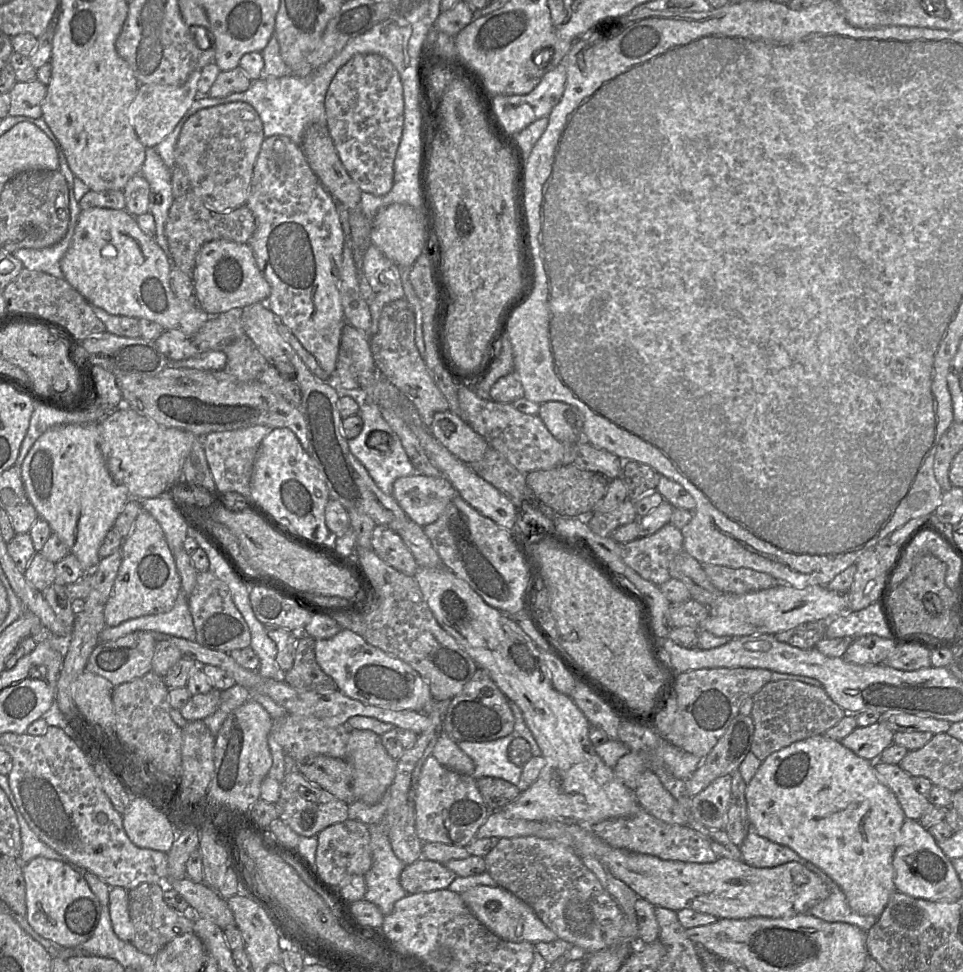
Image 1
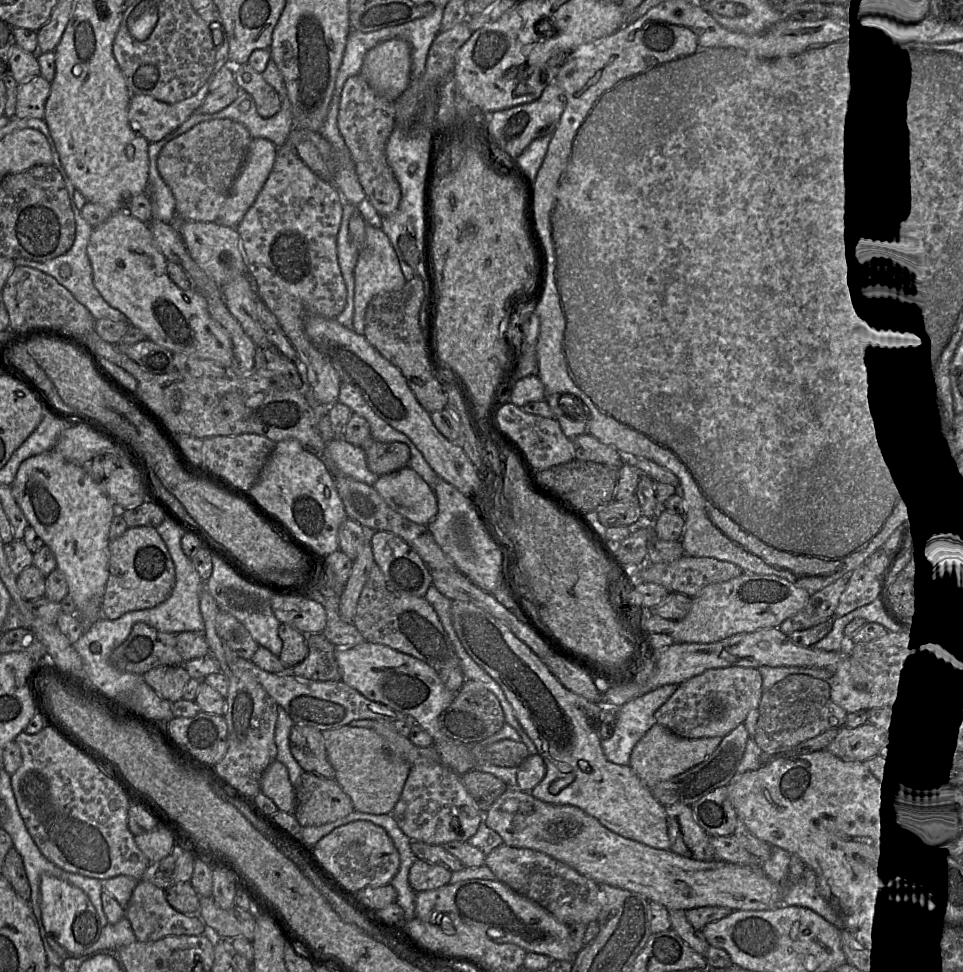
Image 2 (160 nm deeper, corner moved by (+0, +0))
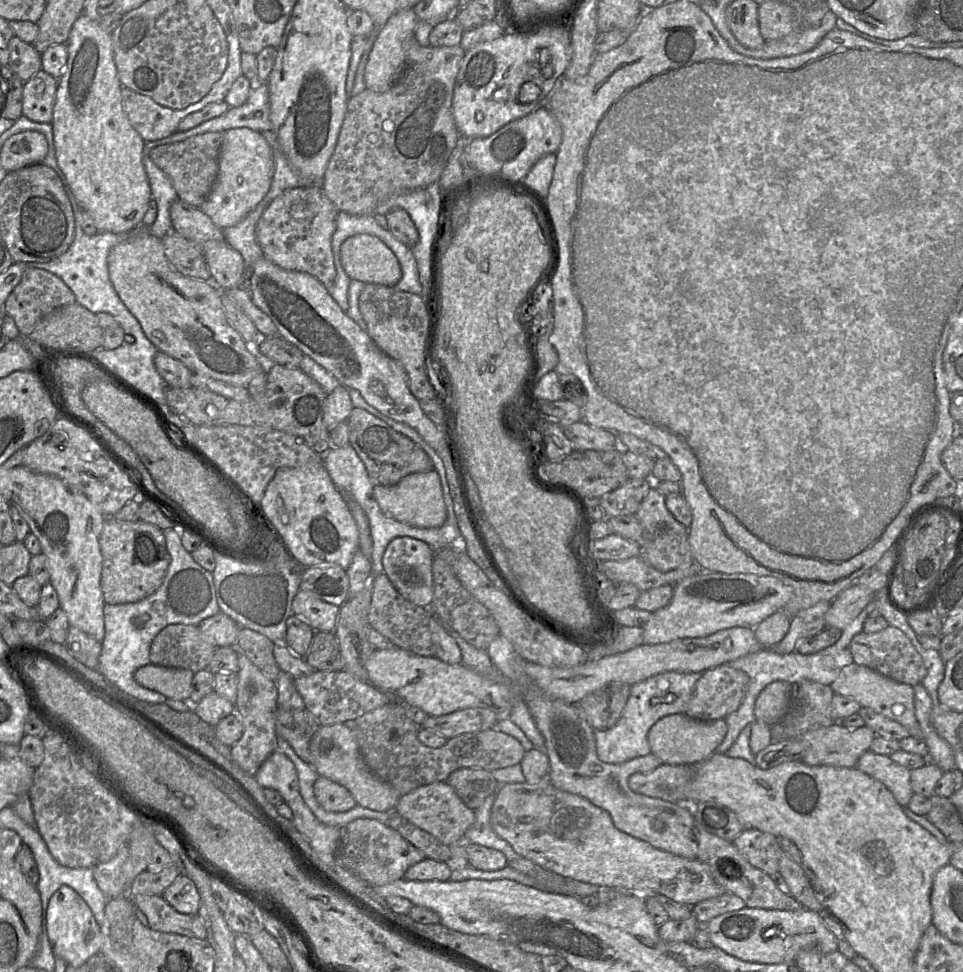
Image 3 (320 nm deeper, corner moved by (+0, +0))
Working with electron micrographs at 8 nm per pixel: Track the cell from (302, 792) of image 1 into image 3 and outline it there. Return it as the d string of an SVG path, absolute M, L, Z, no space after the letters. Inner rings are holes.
M318 776L313 791L318 804L328 812L346 812L357 805L346 787L323 776Z

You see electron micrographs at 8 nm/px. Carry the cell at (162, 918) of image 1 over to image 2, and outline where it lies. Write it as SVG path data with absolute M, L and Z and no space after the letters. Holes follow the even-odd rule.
M138 881L125 909L125 918L131 924L136 941L152 942L166 936L203 935L205 924L199 916L191 916L176 911L167 901L165 889L152 883Z

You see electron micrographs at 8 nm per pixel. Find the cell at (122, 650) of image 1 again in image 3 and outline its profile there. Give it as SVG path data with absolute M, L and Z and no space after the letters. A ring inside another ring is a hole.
M171 624L153 639L149 650L150 663L163 667L189 669L193 673L207 668L216 647L205 641L197 625Z

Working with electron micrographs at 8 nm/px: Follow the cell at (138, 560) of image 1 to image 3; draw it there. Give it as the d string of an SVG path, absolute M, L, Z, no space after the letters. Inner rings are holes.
M106 517L99 544L103 559L101 589L106 604L138 602L161 586L171 557L160 528L141 520L131 522Z

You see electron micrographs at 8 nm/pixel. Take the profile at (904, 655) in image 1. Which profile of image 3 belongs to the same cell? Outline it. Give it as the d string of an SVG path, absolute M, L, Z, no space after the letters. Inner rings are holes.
M891 625L876 633L861 632L855 635L850 643L850 652L853 663L866 666L899 683L916 686L927 675L923 659L910 639L900 629Z

